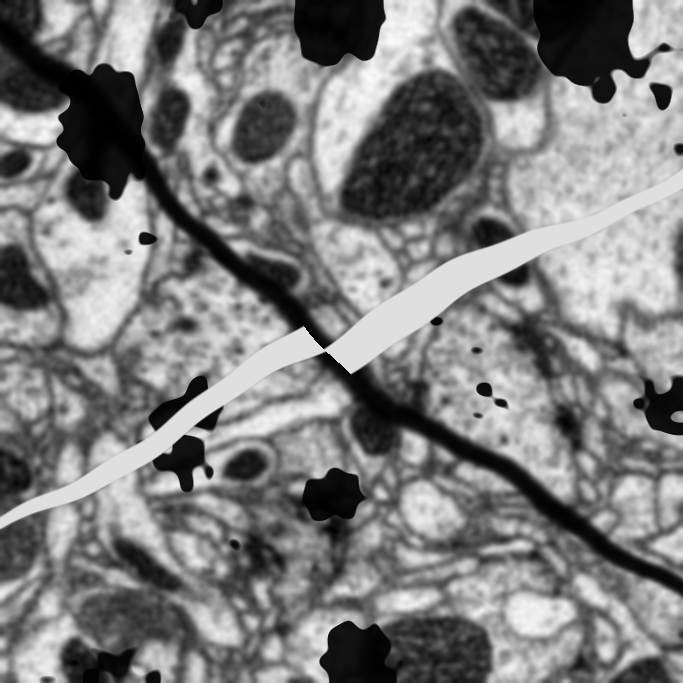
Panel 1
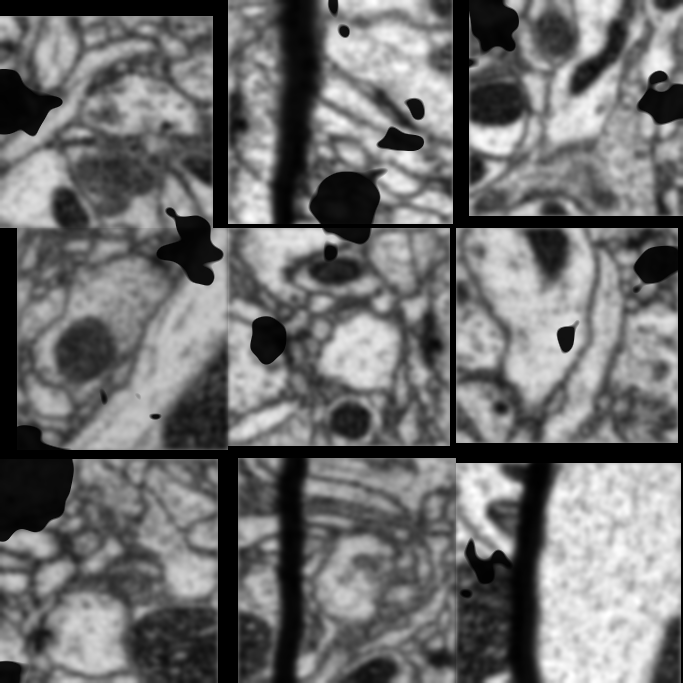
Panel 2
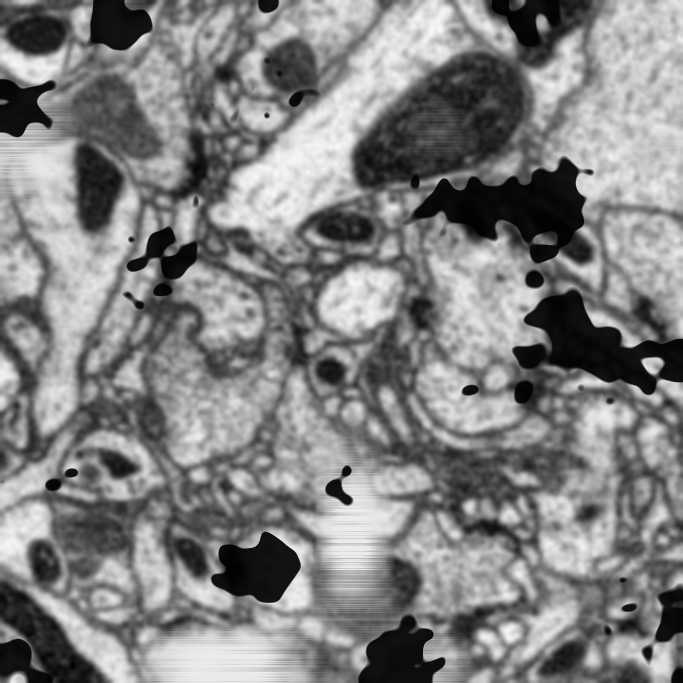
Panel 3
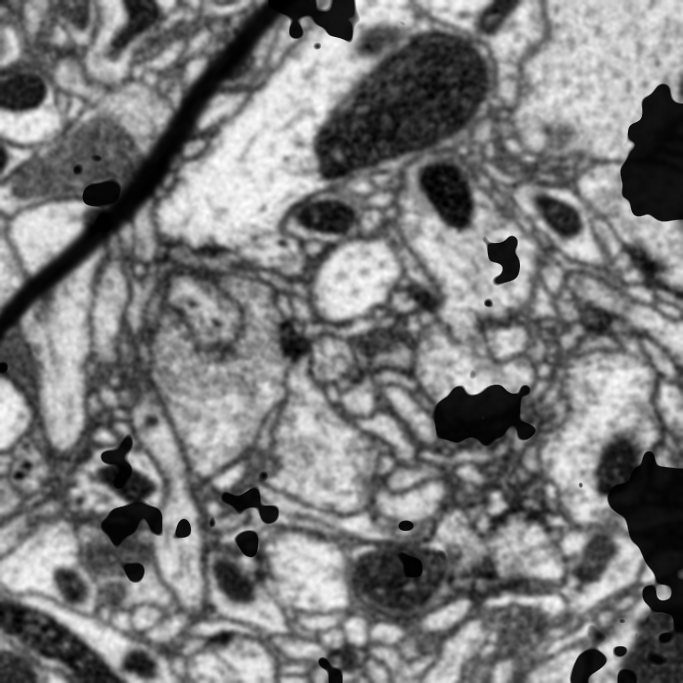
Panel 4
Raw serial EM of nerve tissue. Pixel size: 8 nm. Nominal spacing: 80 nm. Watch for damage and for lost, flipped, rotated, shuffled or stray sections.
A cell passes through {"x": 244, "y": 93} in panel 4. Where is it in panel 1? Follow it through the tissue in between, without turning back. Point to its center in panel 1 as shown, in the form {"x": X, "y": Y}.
{"x": 178, "y": 104}

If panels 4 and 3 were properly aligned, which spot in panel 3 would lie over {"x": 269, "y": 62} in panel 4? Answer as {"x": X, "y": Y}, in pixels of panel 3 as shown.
{"x": 322, "y": 72}

